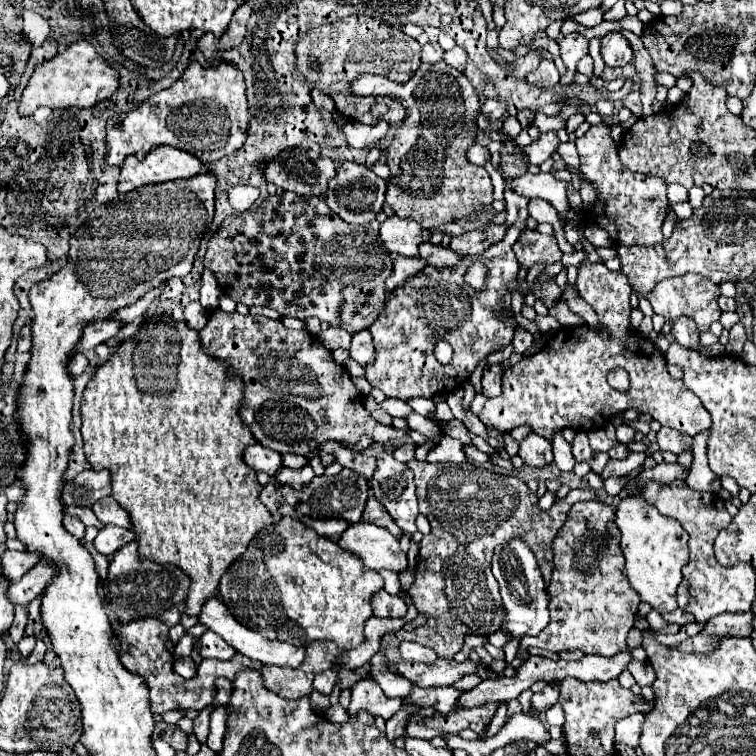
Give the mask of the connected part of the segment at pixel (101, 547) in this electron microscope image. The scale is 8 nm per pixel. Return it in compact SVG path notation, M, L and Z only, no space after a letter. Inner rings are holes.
M104 526L98 532L98 536L94 540L94 546L98 548L98 552L112 556L118 548L126 546L130 540L136 540L136 534L132 530L118 528L118 526Z

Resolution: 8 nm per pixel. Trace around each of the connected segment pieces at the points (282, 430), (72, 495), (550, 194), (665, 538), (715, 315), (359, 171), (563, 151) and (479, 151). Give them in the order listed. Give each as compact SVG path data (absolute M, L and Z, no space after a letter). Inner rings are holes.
M214 310L208 316L208 324L200 330L202 344L210 356L224 358L236 372L244 374L244 402L240 408L240 418L250 426L252 434L260 444L264 444L270 450L276 450L280 454L310 454L318 450L328 440L348 442L354 446L362 434L368 434L374 438L374 442L392 442L404 438L410 430L396 430L394 426L384 426L376 422L366 408L362 406L362 394L354 386L350 374L344 366L336 364L332 354L314 338L312 334L288 330L280 320L270 320L266 316L242 316L238 312L228 314L222 310Z
M84 468L72 482L64 484L62 500L74 506L92 506L94 502L110 496L110 472Z
M524 174L512 180L512 190L526 198L544 198L558 210L558 214L566 214L568 182L554 178L554 174Z
M622 500L616 508L616 526L622 534L620 546L626 558L624 574L632 588L658 612L676 610L676 590L682 582L682 566L688 562L688 536L678 520L662 516L646 500Z
M686 274L686 276L678 276L678 278L670 278L670 280L662 280L662 284L658 284L658 288L654 288L654 292L650 292L650 296L646 296L654 308L656 314L660 316L670 316L676 318L676 314L688 314L698 330L708 330L710 324L714 320L720 318L720 308L716 298L720 296L720 290L716 284L712 284L710 280L698 276L698 274Z
M344 162L338 168L338 174L330 180L326 202L330 208L346 222L350 224L370 224L376 216L376 212L382 210L384 204L384 192L386 192L386 180L382 180L378 174L374 174L372 168L356 162Z
M566 142L566 144L560 144L560 146L558 146L558 152L560 152L562 160L564 160L568 166L576 168L580 179L582 181L587 181L586 177L580 170L580 156L578 152L576 152L576 146L574 146L574 142Z
M474 144L470 150L468 150L468 160L472 162L472 164L484 164L486 160L490 160L492 158L492 154L490 154L490 150L486 148L486 146L482 146L482 144Z

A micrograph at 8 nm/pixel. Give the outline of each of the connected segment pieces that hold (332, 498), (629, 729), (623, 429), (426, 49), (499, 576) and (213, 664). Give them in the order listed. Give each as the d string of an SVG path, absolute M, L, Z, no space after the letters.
M344 468L336 476L320 476L320 478L314 476L312 482L304 490L298 490L298 492L288 488L288 486L274 488L272 484L268 484L260 492L260 500L272 516L278 514L280 504L290 504L296 512L310 516L310 518L344 518L344 520L350 520L354 524L354 522L362 520L362 512L364 512L368 494L370 494L370 484L360 474L356 474L354 470Z
M632 714L624 720L618 720L616 724L616 736L614 742L616 744L626 744L636 748L638 746L638 738L640 738L640 724L644 722L644 714Z
M616 424L616 438L618 438L618 442L628 444L628 442L632 442L634 434L636 434L636 430L632 426L628 426L628 424Z
M428 42L426 46L422 46L422 62L426 64L434 64L434 62L438 62L438 60L442 60L442 54L444 54L444 50L438 46L438 44L432 44L432 42Z
M512 540L494 550L492 558L492 574L500 584L502 602L506 608L506 620L502 622L502 630L506 630L510 639L523 636L538 636L542 628L548 624L548 594L536 564L534 554L522 540Z
M154 618L154 620L130 620L130 624L118 624L114 628L114 640L118 642L118 656L120 656L126 670L146 678L146 684L150 688L150 708L156 714L164 714L168 710L178 710L178 708L202 710L204 706L212 704L216 698L214 680L218 676L226 676L228 680L234 680L236 672L242 668L262 668L260 662L254 662L242 654L236 654L228 662L202 660L202 668L198 670L196 678L184 680L182 676L178 676L174 672L172 654L168 654L164 648L164 640L168 638L166 632L168 632L168 626L164 622L160 622L158 618Z

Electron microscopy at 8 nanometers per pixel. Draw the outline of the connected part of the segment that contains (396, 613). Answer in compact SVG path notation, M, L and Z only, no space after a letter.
M380 590L372 598L374 616L380 618L404 618L408 612L406 602L400 596L390 596L386 590Z

